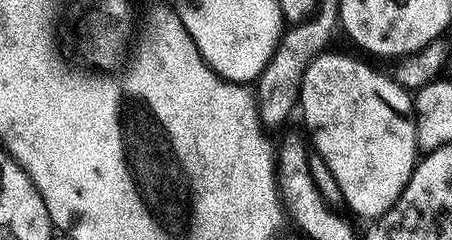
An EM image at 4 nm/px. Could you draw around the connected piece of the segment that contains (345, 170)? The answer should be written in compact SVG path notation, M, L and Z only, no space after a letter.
M332 51L321 52L310 66L306 66L298 112L304 115L311 147L325 159L326 166L333 172L339 195L348 203L349 210L360 216L378 218L386 214L394 202L398 202L406 182L410 182L410 174L416 168L418 149L414 100L409 89L396 83L391 75L383 76L352 56Z

